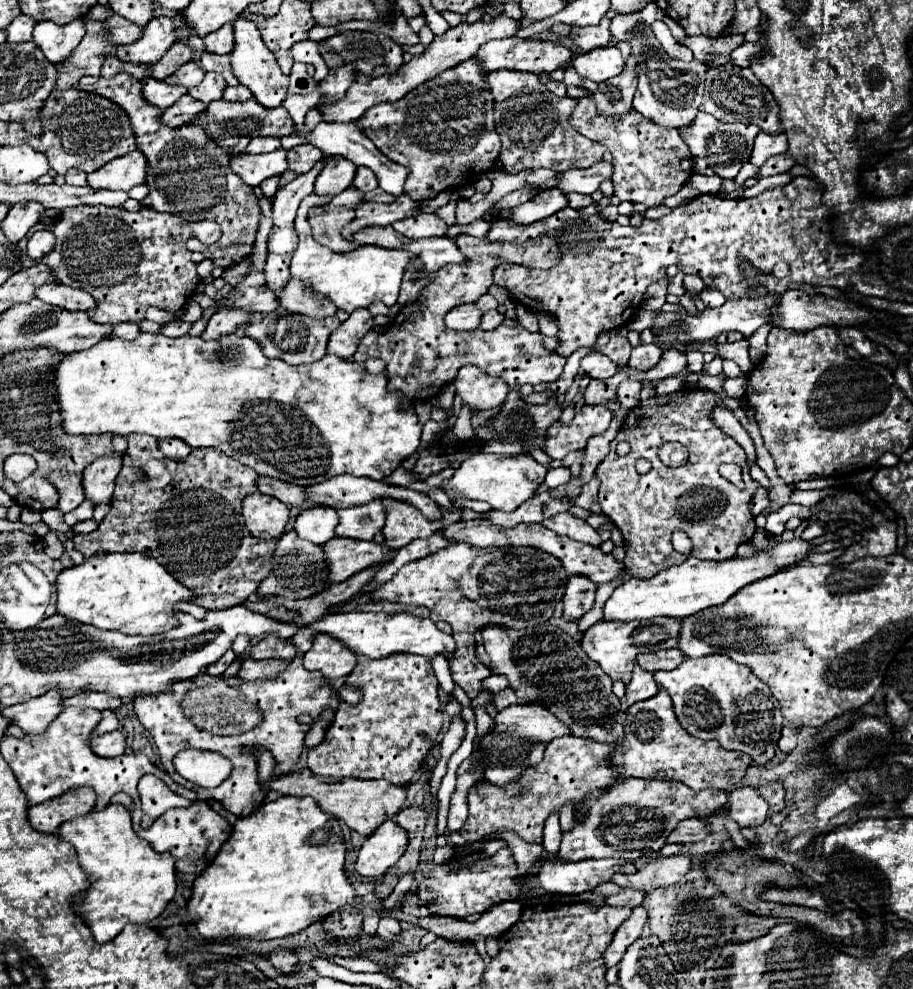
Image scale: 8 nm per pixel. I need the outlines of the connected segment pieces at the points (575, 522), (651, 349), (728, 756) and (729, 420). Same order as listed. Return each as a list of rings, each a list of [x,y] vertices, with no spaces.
[[[558,513],[554,517],[548,517],[542,521],[542,525],[558,535],[566,535],[574,541],[582,541],[582,543],[588,543],[592,547],[600,547],[600,543],[602,543],[596,529],[592,529],[584,519],[578,519],[570,513]]]
[[[654,343],[638,345],[638,347],[632,349],[632,357],[630,357],[628,365],[634,367],[634,369],[648,371],[648,369],[652,369],[658,363],[660,355],[662,355],[662,349],[658,345],[654,345]]]
[[[660,689],[654,699],[634,703],[626,711],[624,721],[624,741],[622,747],[610,747],[594,739],[584,737],[558,737],[546,745],[544,759],[524,769],[518,781],[512,781],[506,787],[492,785],[482,779],[472,785],[468,791],[468,821],[454,833],[450,833],[452,845],[472,843],[486,833],[498,829],[512,829],[524,841],[542,843],[544,821],[550,813],[558,813],[562,805],[570,803],[574,813],[584,809],[584,801],[592,791],[606,791],[614,783],[630,777],[666,777],[690,785],[694,791],[702,789],[732,789],[750,767],[750,757],[738,751],[722,751],[714,741],[700,741],[692,735],[686,735],[674,719],[674,707],[670,695]]]
[[[716,407],[714,411],[712,411],[712,419],[714,419],[714,423],[722,429],[722,431],[726,431],[730,437],[734,437],[736,439],[736,443],[738,445],[742,445],[742,449],[746,451],[746,463],[748,465],[754,465],[756,463],[756,449],[754,449],[754,441],[750,439],[750,435],[742,429],[742,425],[738,423],[738,419],[734,417],[734,413],[730,411],[730,409],[726,409],[726,407]]]

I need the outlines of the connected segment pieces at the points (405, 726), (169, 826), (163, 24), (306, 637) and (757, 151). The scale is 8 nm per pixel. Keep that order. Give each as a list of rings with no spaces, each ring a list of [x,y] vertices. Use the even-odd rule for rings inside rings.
[[[358,655],[358,665],[348,675],[346,685],[360,687],[364,699],[354,707],[346,701],[340,703],[340,711],[326,731],[324,743],[308,751],[308,769],[322,777],[386,779],[406,787],[420,771],[426,753],[442,729],[438,679],[430,659],[390,655],[390,659],[374,661]]]
[[[194,801],[186,809],[166,811],[162,817],[154,821],[150,829],[138,829],[138,837],[148,841],[154,851],[168,851],[176,859],[176,869],[180,873],[200,875],[216,857],[222,843],[230,837],[232,825],[220,817],[206,801]]]
[[[156,17],[146,25],[144,37],[134,45],[120,45],[116,57],[128,63],[154,65],[178,41],[178,29],[170,17]]]
[[[304,627],[304,629],[300,629],[300,631],[292,637],[292,641],[294,641],[294,645],[296,645],[296,649],[298,649],[300,653],[306,653],[306,651],[310,651],[310,647],[312,647],[314,631],[308,629],[308,627]]]
[[[760,131],[760,135],[756,136],[754,141],[754,151],[750,155],[750,163],[754,165],[764,165],[768,157],[780,155],[788,151],[788,141],[785,133],[768,134]]]

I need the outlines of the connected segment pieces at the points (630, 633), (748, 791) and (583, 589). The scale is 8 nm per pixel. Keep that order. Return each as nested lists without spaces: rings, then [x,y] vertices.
[[[654,617],[646,621],[630,621],[630,623],[618,623],[618,621],[600,621],[594,627],[590,627],[582,637],[582,649],[586,655],[596,661],[602,671],[612,681],[622,681],[624,685],[630,683],[632,669],[636,665],[636,657],[640,653],[654,653],[658,649],[672,649],[678,645],[680,637],[680,621],[672,617]]]
[[[742,787],[730,793],[730,817],[740,825],[740,827],[756,827],[766,821],[768,815],[768,803],[758,795],[756,789],[752,787]]]
[[[572,575],[566,583],[566,595],[562,599],[564,619],[566,621],[582,619],[582,615],[586,615],[594,605],[594,593],[596,593],[596,585],[590,583],[590,579]]]

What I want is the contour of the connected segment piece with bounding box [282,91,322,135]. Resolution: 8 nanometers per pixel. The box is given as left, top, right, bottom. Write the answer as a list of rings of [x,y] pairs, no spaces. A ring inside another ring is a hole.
[[[314,91],[310,95],[288,95],[286,101],[282,103],[282,107],[290,113],[290,117],[294,119],[298,131],[296,135],[304,135],[306,133],[306,127],[304,127],[304,115],[308,113],[308,109],[316,107],[316,103],[320,101],[322,97],[322,91]]]

